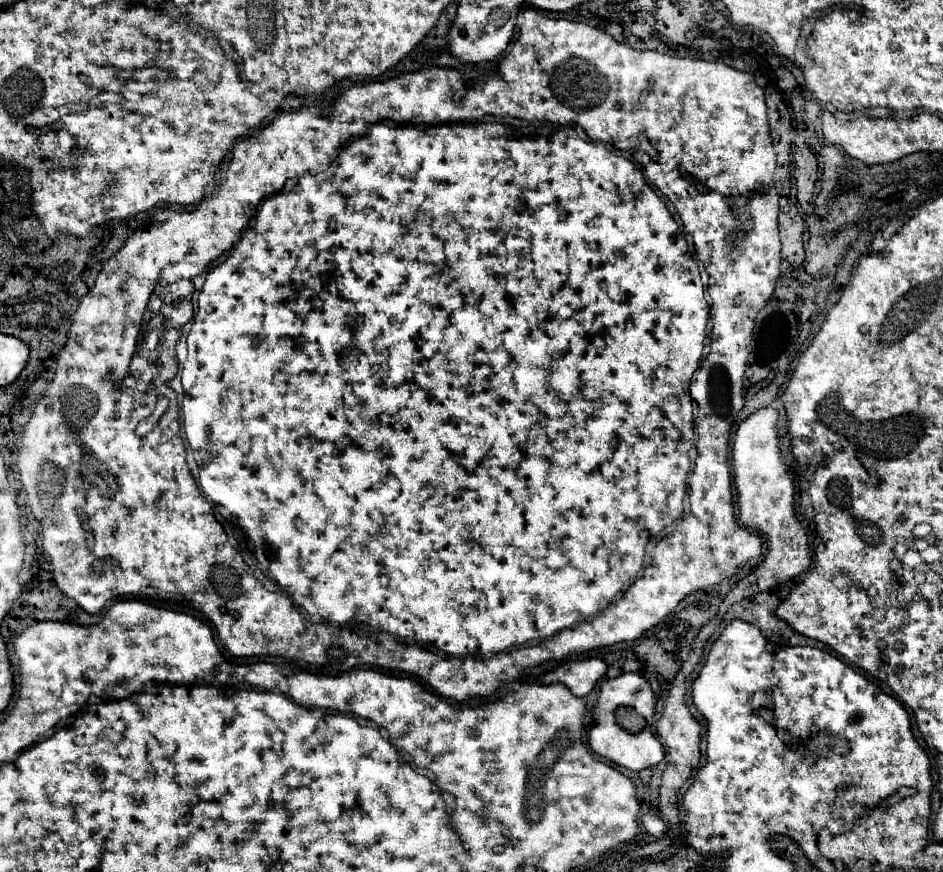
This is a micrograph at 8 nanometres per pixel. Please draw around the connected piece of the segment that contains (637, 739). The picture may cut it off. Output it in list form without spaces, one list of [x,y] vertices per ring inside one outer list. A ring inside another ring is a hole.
[[[624,673],[614,679],[606,679],[600,685],[596,705],[592,709],[594,725],[588,729],[588,745],[594,753],[606,757],[608,761],[632,769],[642,771],[646,767],[658,765],[664,759],[662,743],[654,737],[650,723],[654,717],[654,695],[648,681],[638,673]],[[622,727],[642,727],[638,731],[626,731]]]

